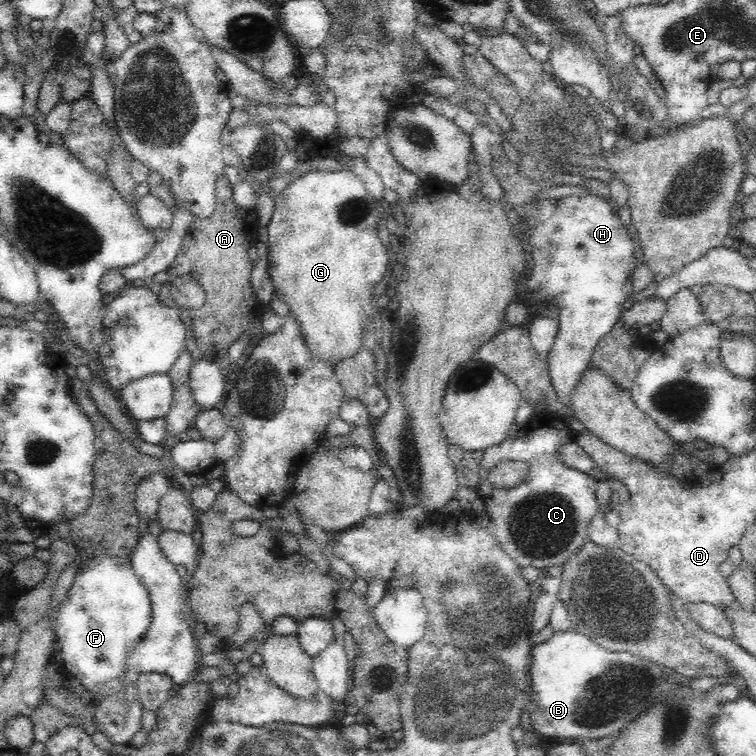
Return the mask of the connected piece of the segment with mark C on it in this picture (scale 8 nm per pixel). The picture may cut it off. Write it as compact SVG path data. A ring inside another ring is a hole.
M535 412L522 424L519 432L516 438L508 436L499 445L483 450L478 470L478 497L486 506L485 512L493 522L501 549L522 568L547 570L564 564L589 538L590 520L601 508L595 495L598 480L561 461L560 447L572 442L575 433L552 412ZM507 459L523 460L529 466L529 473L524 482L513 489L496 489L486 481L486 477L489 478L488 468Z

